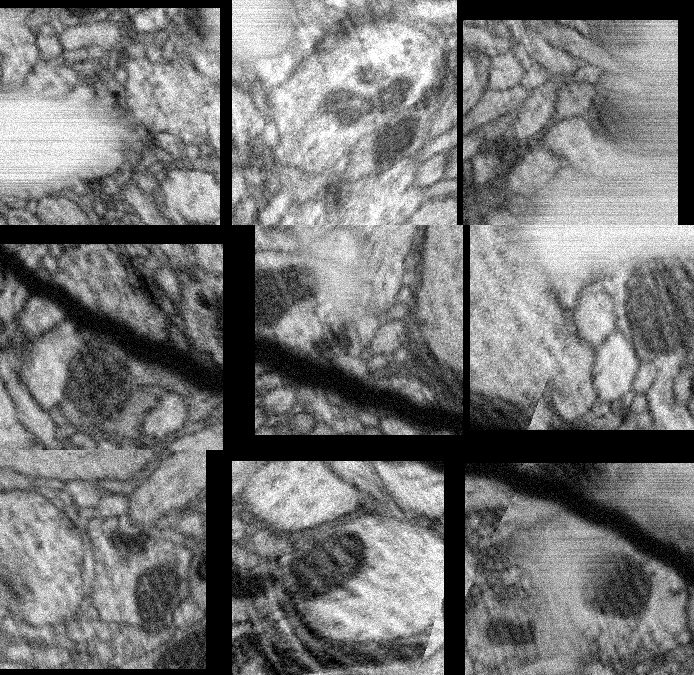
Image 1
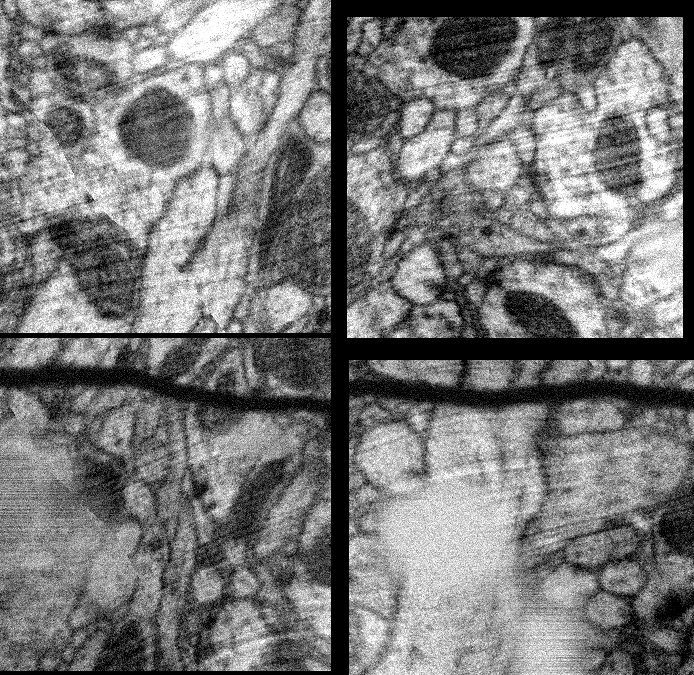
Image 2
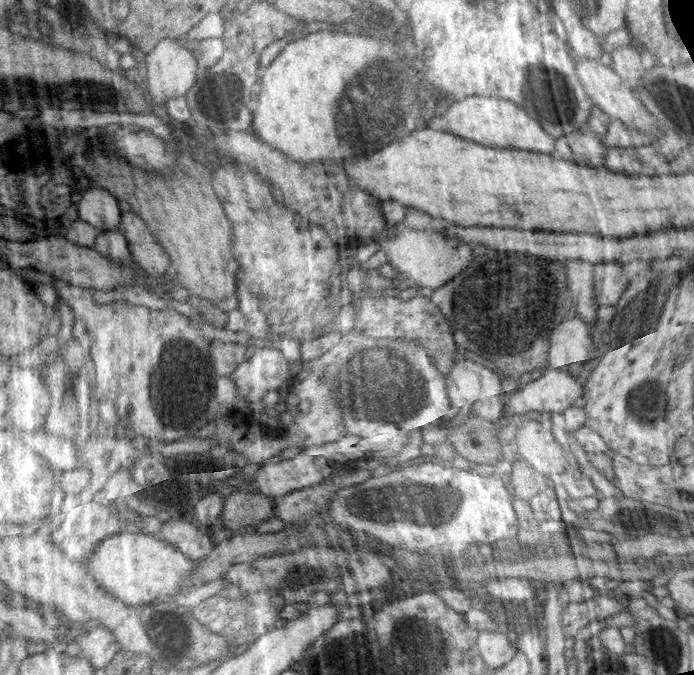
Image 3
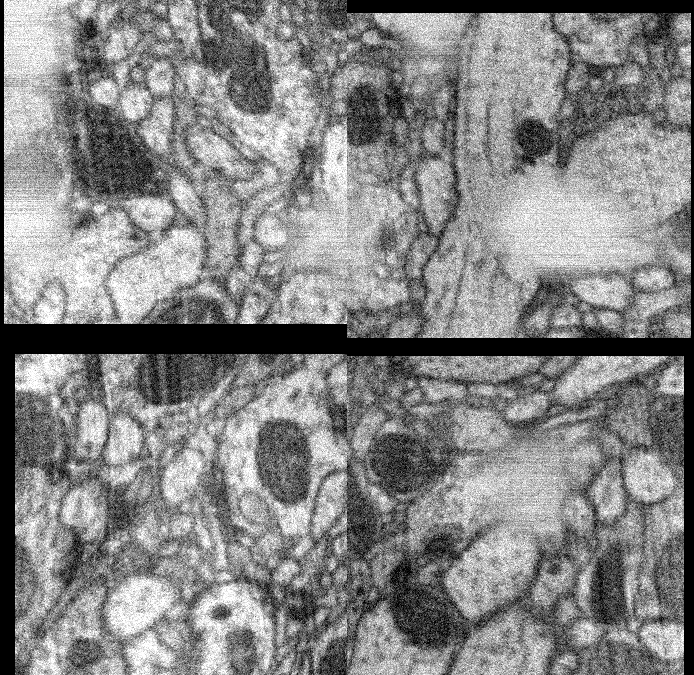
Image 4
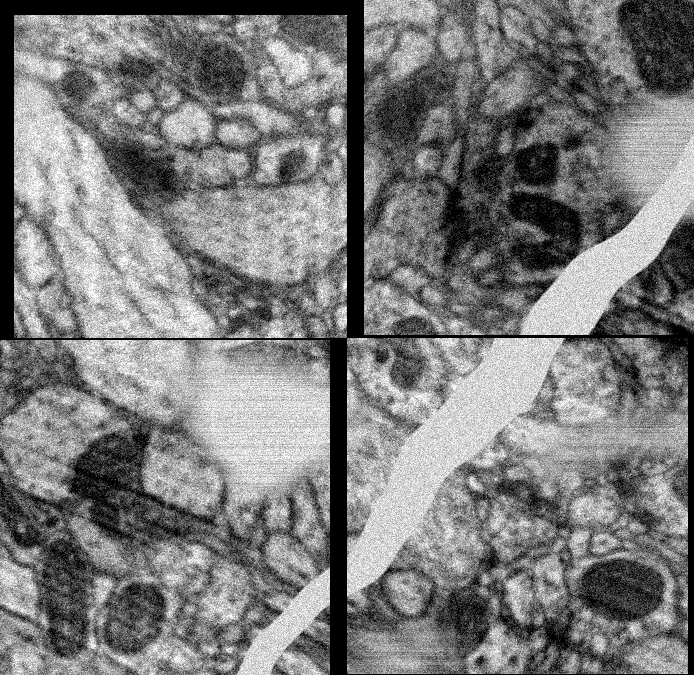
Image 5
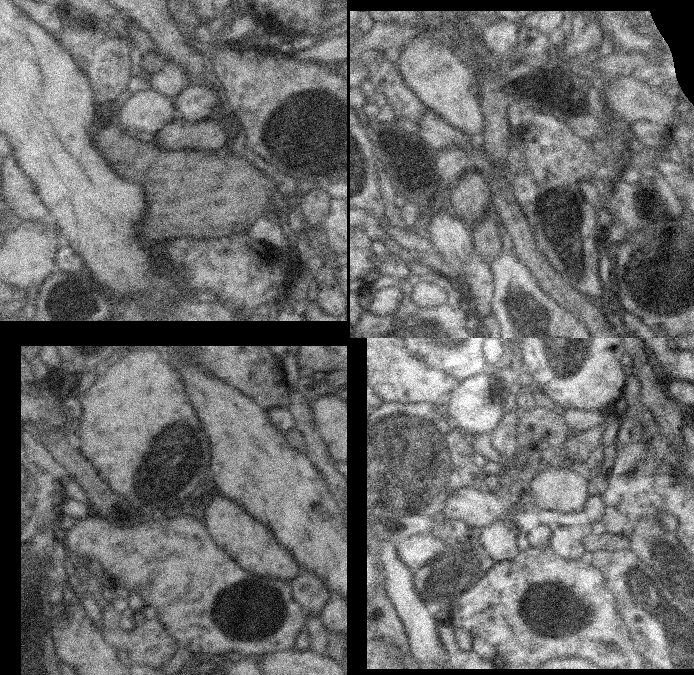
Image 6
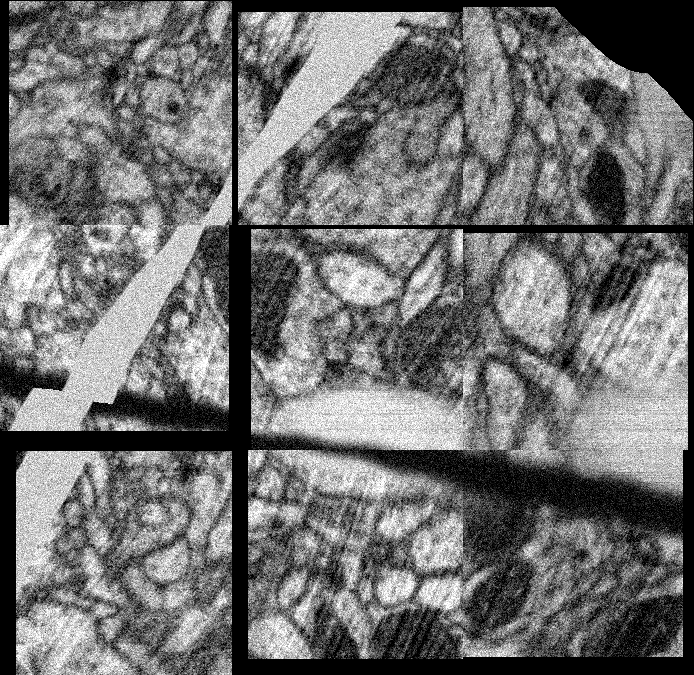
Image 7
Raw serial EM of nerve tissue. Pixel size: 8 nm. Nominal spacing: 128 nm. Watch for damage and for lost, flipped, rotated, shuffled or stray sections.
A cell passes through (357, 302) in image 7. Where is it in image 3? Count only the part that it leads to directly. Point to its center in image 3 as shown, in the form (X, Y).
(424, 257)

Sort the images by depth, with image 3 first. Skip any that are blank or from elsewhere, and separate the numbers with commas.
3, 6, 2, 4, 5, 1, 7

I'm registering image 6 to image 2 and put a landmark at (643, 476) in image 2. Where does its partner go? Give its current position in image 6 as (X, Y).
(250, 188)

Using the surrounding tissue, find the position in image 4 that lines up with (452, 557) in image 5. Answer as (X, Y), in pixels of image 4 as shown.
(31, 503)

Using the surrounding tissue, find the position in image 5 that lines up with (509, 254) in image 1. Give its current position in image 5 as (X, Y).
(310, 186)

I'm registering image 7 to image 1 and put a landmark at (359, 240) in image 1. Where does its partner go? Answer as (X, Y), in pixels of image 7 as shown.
(275, 426)

